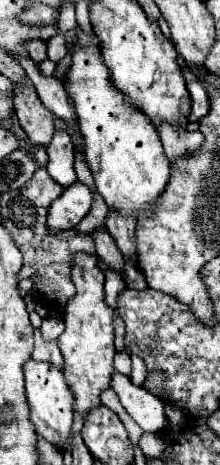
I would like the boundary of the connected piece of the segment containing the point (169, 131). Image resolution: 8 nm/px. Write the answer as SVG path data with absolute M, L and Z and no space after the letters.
M161 122L157 126L157 130L161 136L163 148L165 148L165 156L169 160L191 154L203 142L203 134L199 134L199 132L177 132L175 126L171 126L169 122Z

